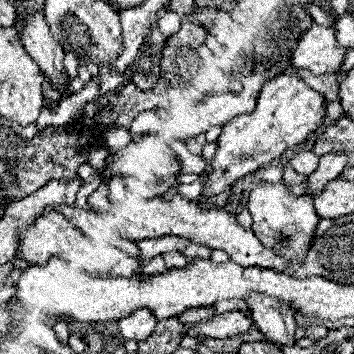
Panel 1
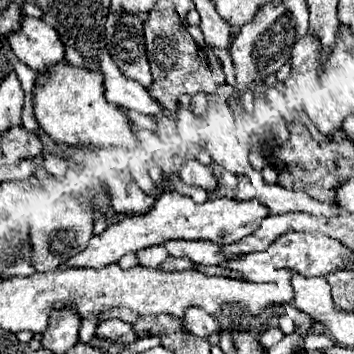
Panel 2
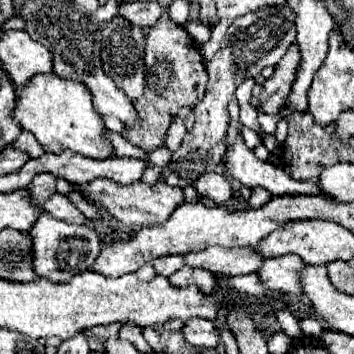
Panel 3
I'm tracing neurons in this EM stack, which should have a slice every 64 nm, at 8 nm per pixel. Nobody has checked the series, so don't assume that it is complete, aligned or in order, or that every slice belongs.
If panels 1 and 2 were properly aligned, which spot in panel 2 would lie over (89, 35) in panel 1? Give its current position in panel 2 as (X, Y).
(267, 36)

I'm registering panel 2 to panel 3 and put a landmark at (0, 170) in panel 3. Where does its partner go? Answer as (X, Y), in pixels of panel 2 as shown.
(6, 159)

